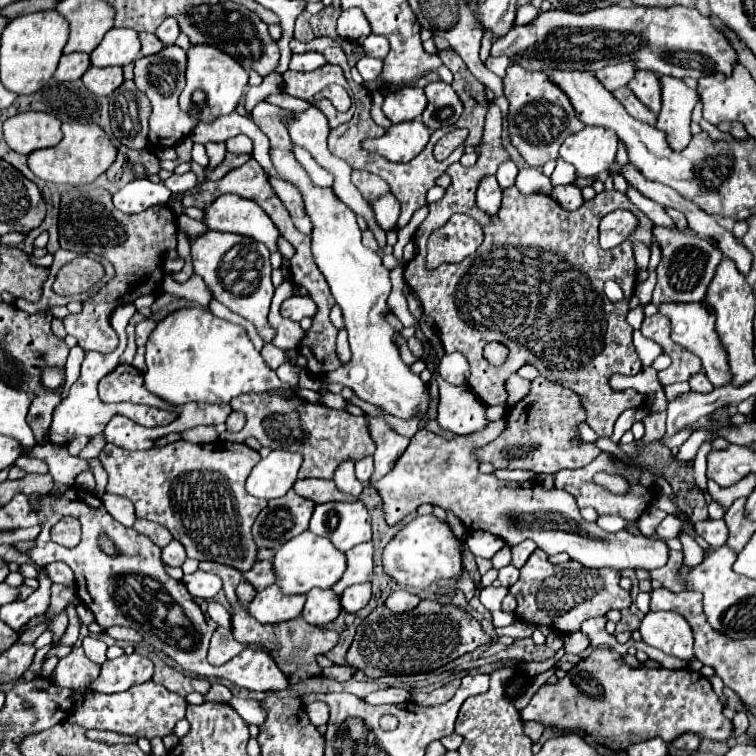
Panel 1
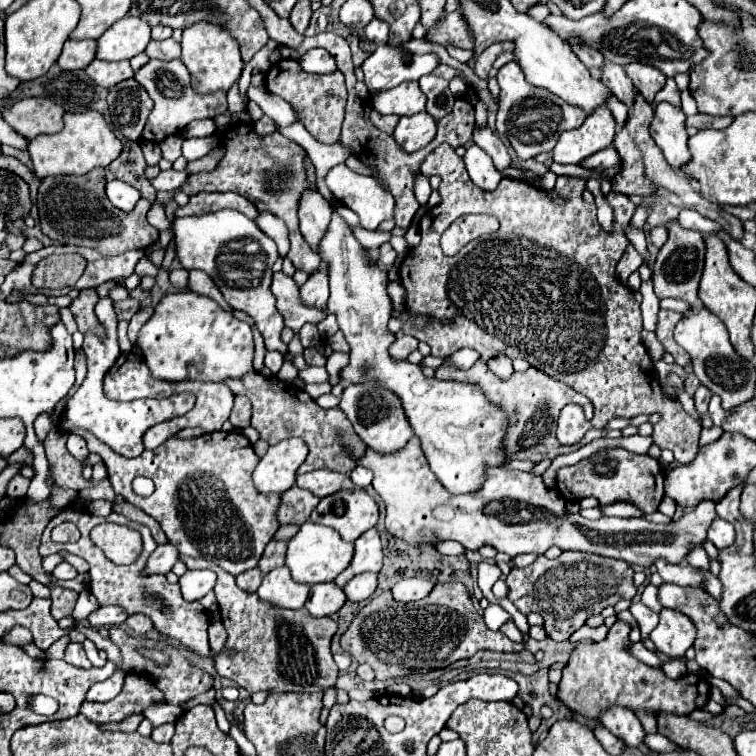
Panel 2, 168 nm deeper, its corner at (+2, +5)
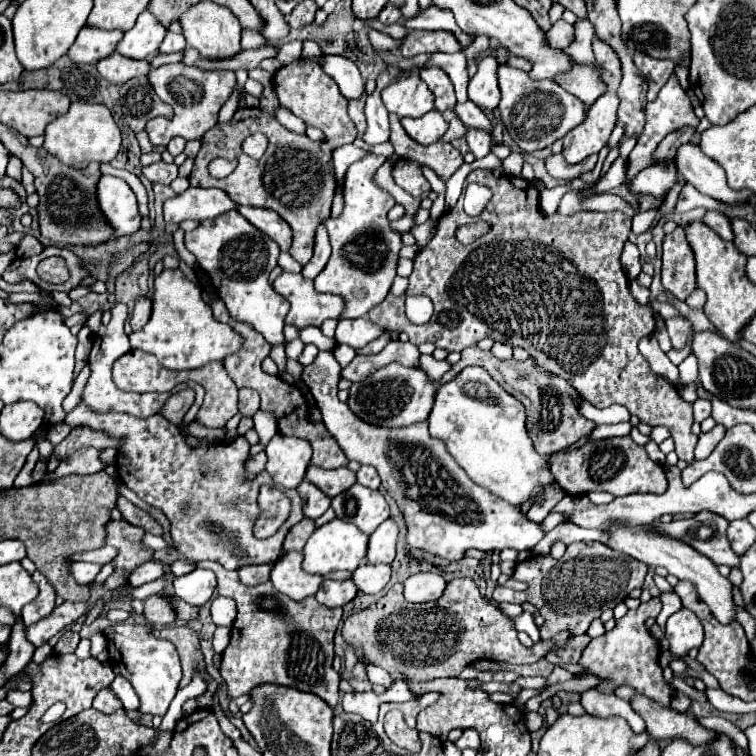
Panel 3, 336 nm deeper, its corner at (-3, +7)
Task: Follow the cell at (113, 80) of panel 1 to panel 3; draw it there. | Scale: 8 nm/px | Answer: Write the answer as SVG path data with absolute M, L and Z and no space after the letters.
M117 53L101 59L95 67L101 73L101 77L105 77L109 83L115 83L115 85L121 85L139 75L147 75L151 69L149 61L135 61L129 57L121 57Z

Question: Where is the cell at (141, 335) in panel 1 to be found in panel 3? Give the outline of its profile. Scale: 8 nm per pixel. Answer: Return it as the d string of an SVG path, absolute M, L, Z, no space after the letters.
M147 297L137 299L135 309L131 313L131 321L129 321L133 331L139 331L149 321L149 317L151 317L151 299L147 299Z

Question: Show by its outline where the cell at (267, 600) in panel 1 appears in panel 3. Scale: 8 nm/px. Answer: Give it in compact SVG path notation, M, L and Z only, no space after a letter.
M291 551L291 553L285 553L271 569L273 587L295 601L315 595L323 581L323 577L319 575L305 573L301 569L301 561L303 561L303 555L297 551Z

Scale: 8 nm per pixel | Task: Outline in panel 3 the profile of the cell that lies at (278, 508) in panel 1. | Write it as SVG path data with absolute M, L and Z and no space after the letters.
M309 481L299 483L297 493L303 499L303 513L309 519L321 517L329 509L329 505L331 505L331 499L323 491L319 491L313 483L309 483Z

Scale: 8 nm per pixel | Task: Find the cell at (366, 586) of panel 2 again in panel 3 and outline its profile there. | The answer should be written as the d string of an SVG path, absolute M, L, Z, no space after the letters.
M359 565L353 573L353 583L361 593L375 595L379 593L391 577L391 567L389 565Z

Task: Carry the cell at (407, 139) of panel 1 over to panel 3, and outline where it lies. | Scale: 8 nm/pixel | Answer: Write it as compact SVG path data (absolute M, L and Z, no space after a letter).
M435 109L417 119L405 117L405 119L401 119L401 125L407 131L407 135L421 145L437 143L443 137L443 133L447 131L447 121Z

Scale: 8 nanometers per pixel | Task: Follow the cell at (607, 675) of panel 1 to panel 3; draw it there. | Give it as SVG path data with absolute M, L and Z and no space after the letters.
M653 597L651 601L641 603L639 609L627 611L627 617L619 619L615 629L607 631L605 635L601 635L597 639L591 639L591 643L585 647L585 651L579 659L579 665L585 669L585 673L581 677L587 677L587 675L599 677L601 683L595 689L605 695L613 695L617 687L629 685L637 693L669 707L671 699L673 699L671 697L673 689L663 679L663 669L659 667L659 643L651 637L649 629L645 627L645 621L649 617L657 617L659 611L661 611L661 601L657 597Z

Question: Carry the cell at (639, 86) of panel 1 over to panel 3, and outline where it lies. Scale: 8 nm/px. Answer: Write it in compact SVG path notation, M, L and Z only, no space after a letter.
M637 53L633 57L637 69L645 75L647 83L649 83L649 91L647 91L647 101L653 101L659 93L659 89L663 87L663 83L669 79L669 75L673 73L673 63L669 61L659 61L659 59L653 59L653 57L647 57L647 55L641 55Z

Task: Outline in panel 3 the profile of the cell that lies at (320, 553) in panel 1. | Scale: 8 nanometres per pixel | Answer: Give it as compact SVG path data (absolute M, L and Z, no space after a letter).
M333 519L321 527L317 527L313 531L313 535L309 537L305 549L303 549L303 569L307 573L313 575L327 575L331 571L355 571L363 559L365 559L365 551L367 551L367 535L363 535L361 531L357 531L357 527L353 523L345 523L339 519Z

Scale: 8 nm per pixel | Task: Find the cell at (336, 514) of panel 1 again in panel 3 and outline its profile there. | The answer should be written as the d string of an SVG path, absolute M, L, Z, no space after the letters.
M359 483L333 497L331 507L337 519L357 525L365 535L371 535L389 517L389 505L385 497L379 491L367 489Z

